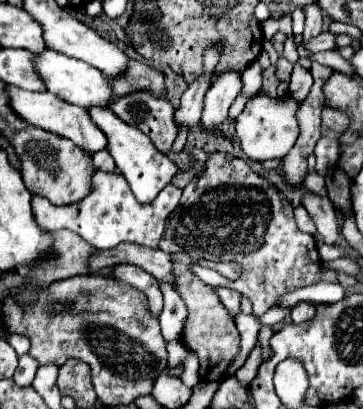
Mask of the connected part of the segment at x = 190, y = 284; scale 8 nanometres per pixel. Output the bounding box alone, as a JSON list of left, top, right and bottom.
[171,253,241,383]

